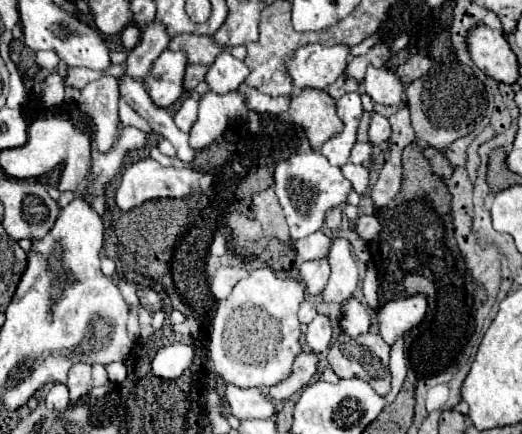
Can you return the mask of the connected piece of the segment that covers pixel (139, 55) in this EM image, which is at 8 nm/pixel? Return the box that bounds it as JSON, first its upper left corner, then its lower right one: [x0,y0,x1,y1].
[123,23,169,79]

